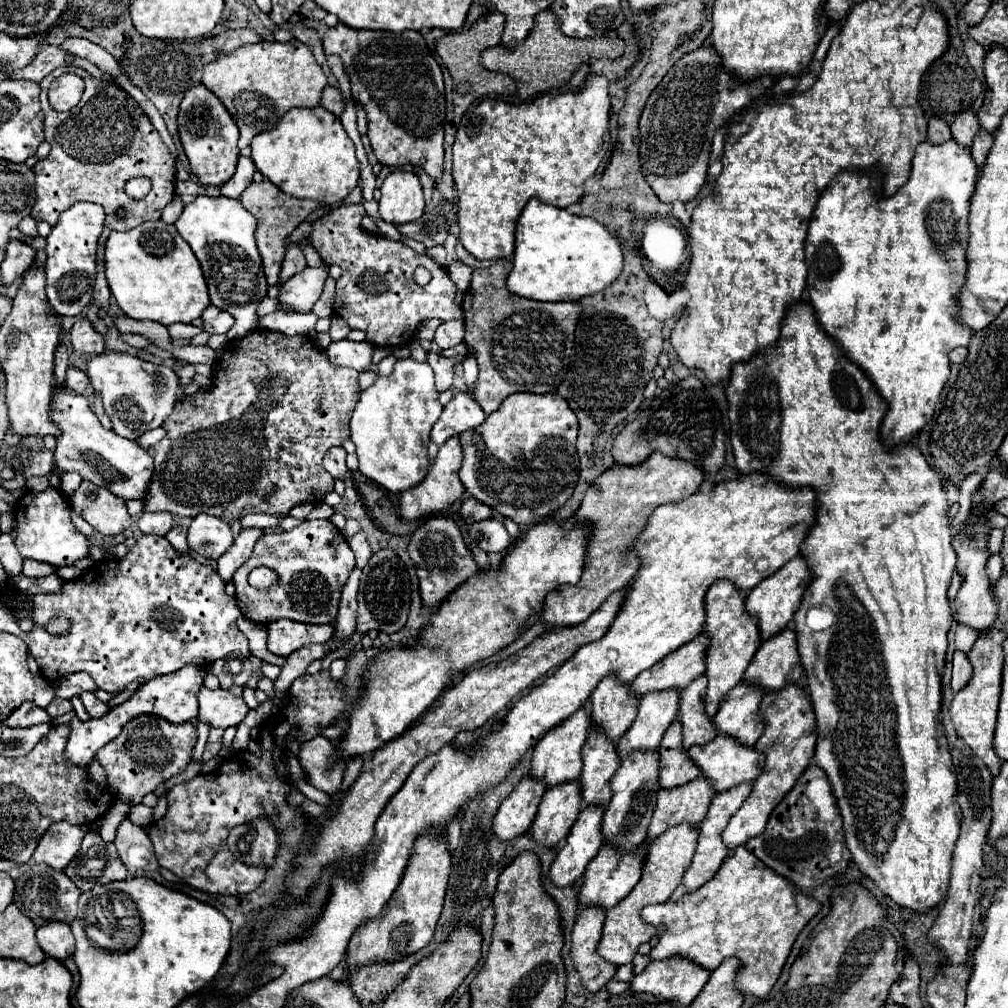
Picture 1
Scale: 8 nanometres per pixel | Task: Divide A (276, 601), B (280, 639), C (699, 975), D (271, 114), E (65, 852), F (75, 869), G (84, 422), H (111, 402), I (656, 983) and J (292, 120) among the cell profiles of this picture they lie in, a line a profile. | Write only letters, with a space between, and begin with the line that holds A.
A
B
C I
D
E
F
G
H
J

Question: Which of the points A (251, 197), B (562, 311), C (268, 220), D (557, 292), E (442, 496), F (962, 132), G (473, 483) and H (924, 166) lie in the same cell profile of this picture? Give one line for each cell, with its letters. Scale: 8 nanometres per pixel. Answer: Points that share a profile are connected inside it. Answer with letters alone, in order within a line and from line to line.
A C
B
D
E
F
G
H

